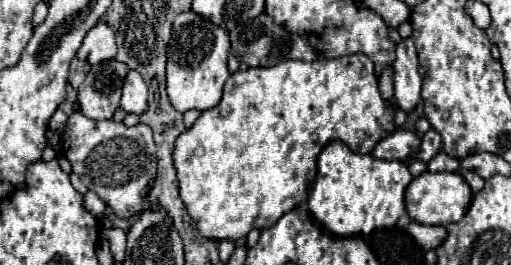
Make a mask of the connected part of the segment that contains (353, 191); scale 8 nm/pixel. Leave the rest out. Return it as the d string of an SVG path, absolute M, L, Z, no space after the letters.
M341 141L323 147L317 159L317 179L307 187L309 211L333 235L367 235L373 229L393 227L405 215L405 189L411 173L403 161L383 161L349 151Z

